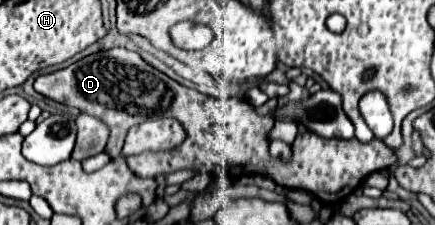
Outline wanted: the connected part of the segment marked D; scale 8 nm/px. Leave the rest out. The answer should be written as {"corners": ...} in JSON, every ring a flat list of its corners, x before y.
{"corners":[[125,47,99,51,59,69,57,73,39,75,35,79,35,91,101,119,111,131,105,147,105,153,111,159,121,157,125,135,131,125,151,117,173,117,183,121,187,139,177,149,125,157,129,169,143,177,149,175,149,169,191,169,197,173,215,169,215,175,225,175,229,181,253,173,265,175,287,189,307,189,323,203,337,203,339,193,341,201,347,199,369,173,397,165,395,151,381,139,373,139,371,143,361,143,357,139,323,139,309,129,297,135,287,161,273,159,269,155,269,131,273,127,271,115,259,117,247,99,215,99,183,87,143,61,139,53]]}

